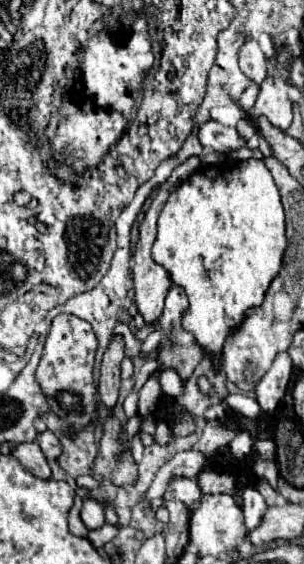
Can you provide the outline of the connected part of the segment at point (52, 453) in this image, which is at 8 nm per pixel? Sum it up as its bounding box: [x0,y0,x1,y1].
[37,431,61,459]

